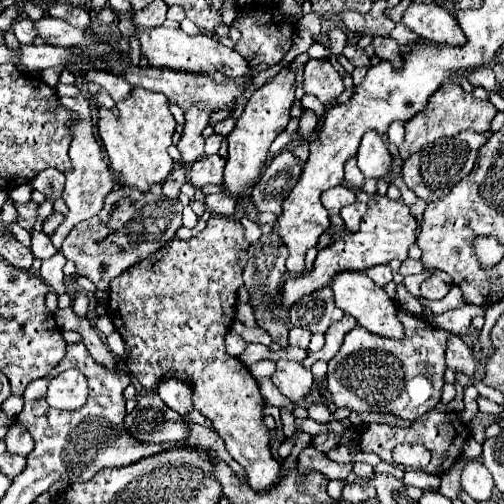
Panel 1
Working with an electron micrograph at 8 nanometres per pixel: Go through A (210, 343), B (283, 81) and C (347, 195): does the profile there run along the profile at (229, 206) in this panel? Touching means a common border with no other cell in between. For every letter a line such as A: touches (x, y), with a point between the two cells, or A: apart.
A: touches (223, 215)
B: touches (234, 195)
C: apart

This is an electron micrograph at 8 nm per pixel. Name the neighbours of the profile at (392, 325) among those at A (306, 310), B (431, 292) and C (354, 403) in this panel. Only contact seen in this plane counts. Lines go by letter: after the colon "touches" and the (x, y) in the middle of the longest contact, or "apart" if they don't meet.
A: touches (334, 301)
B: apart
C: touches (384, 335)

